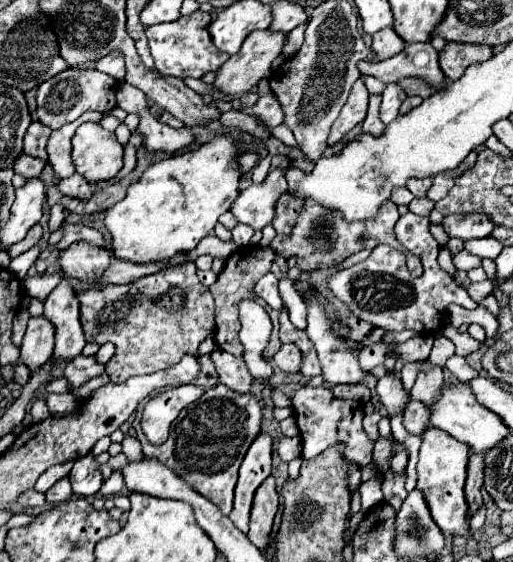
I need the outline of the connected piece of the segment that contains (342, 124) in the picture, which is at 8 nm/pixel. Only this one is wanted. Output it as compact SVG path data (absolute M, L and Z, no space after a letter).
M355 81L351 95L347 99L347 105L343 107L339 119L335 121L335 127L331 127L331 135L327 143L333 145L341 141L345 133L349 133L355 125L363 123L363 119L367 117L367 105L369 105L369 91L365 89L363 81Z

